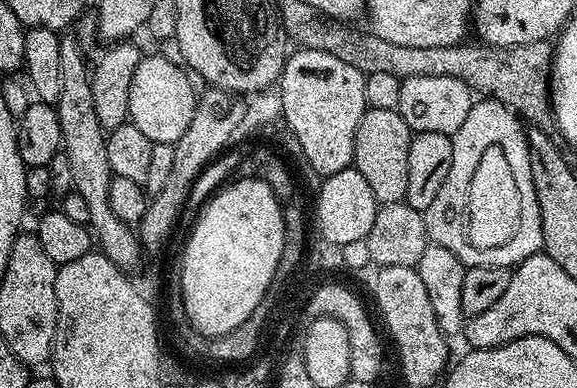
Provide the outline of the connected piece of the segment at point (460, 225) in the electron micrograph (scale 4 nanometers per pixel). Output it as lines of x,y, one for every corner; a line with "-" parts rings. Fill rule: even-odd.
482,97
474,101
471,112
467,112
467,120
463,120
463,124
451,137
451,172
447,172
447,180
443,180
443,188
439,188
439,196
435,196
431,208
423,212
430,243
455,252
455,256
459,256
466,267
516,267
517,263
538,253
542,249
542,241
540,209
534,204
524,206
525,198
517,183
515,167
505,166
501,170
501,194
505,197
505,203
501,206
501,226
485,226
482,230
473,230
472,218
473,205
485,194
485,186
481,183
485,178
485,166
491,165
493,158
528,159
529,139
526,127
522,119
502,102

